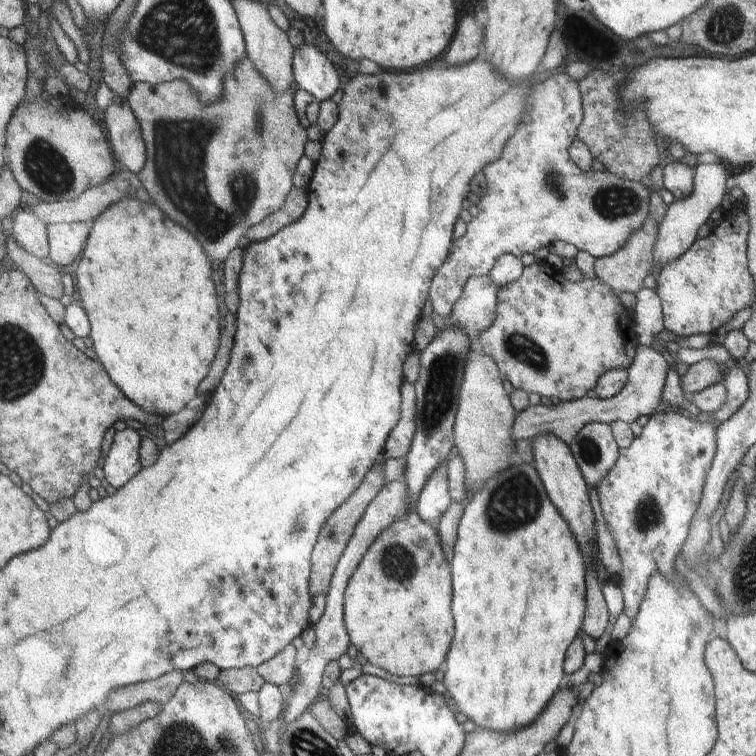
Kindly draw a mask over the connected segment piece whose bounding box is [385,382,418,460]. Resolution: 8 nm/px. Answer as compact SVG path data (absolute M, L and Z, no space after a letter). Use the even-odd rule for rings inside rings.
M404 382L402 386L402 418L387 439L385 456L388 459L406 458L418 430L418 394L416 385Z

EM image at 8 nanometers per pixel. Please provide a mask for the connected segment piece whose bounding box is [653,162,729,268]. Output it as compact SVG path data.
M721 162L698 164L692 169L693 184L689 195L681 200L675 199L667 207L666 213L658 225L658 234L654 242L653 261L659 262L660 268L669 260L683 254L696 239L697 228L706 224L711 211L720 208L721 198L726 188L729 172Z

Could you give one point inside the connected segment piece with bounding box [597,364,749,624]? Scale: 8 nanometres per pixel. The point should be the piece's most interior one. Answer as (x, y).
(647, 500)

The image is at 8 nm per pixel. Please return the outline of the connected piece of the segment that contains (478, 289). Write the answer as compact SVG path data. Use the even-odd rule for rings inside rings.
M489 275L471 277L462 298L455 303L454 310L445 325L458 325L466 329L467 336L477 343L483 331L493 326L497 316L498 292L501 287L492 283Z

